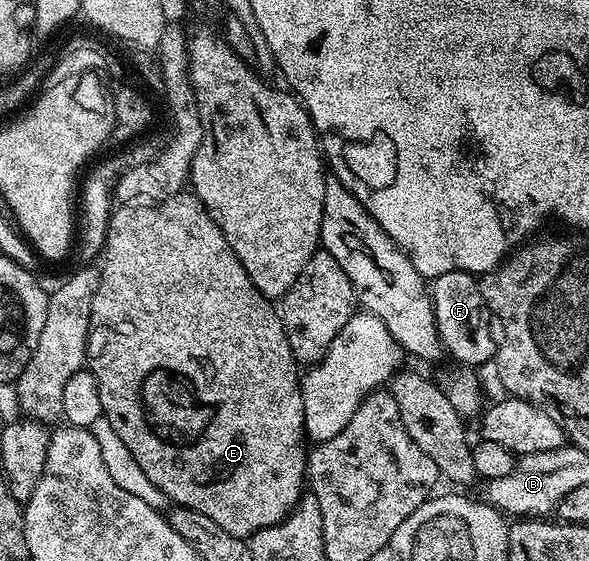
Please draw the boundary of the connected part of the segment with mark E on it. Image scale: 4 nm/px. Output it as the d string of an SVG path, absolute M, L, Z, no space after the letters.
M191 191L178 193L158 203L119 205L108 219L107 241L101 250L102 261L97 291L93 295L85 362L100 388L102 416L106 417L113 431L117 431L121 443L125 443L133 459L137 459L141 471L149 475L153 487L160 489L168 502L205 515L213 519L217 527L229 531L229 535L244 539L278 521L284 521L299 498L304 496L309 449L303 446L305 411L301 369L289 347L280 310L276 306L274 309L271 306L274 304L257 291L245 267L241 267L241 259L237 259L233 247L229 247L221 227Z

